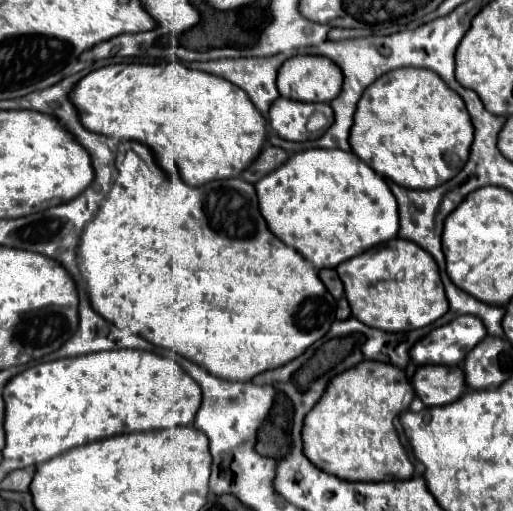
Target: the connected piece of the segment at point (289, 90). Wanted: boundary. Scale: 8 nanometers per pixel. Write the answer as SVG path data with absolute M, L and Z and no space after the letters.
M295 55L281 65L277 89L285 99L331 103L341 93L341 71L323 55Z

